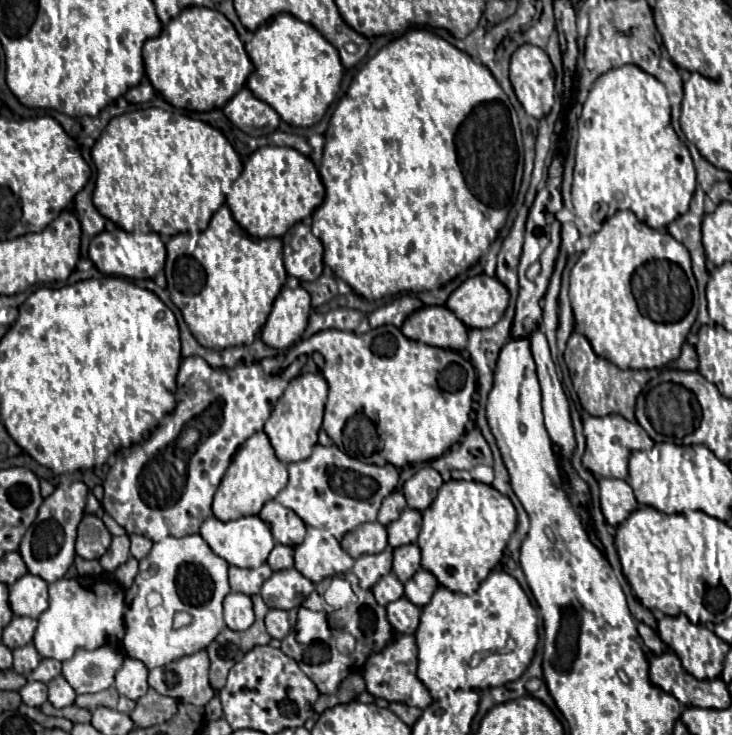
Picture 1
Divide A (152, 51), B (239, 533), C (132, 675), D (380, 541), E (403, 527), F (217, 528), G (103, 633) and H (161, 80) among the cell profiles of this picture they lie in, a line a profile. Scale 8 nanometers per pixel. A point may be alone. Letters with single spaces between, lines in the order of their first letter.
A H
B F
C
D
E
G

